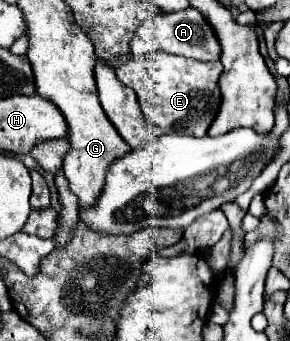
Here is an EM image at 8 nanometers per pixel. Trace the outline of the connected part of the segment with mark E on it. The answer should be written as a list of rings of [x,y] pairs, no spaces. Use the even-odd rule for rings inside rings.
[[[163,51],[131,57],[125,65],[115,69],[117,79],[137,93],[143,117],[147,121],[147,131],[153,137],[167,133],[179,135],[205,135],[213,117],[217,115],[217,105],[221,105],[221,93],[217,81],[221,75],[221,61],[203,63],[179,55],[169,55]]]

